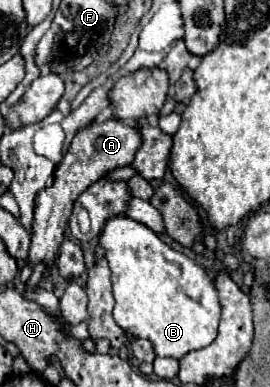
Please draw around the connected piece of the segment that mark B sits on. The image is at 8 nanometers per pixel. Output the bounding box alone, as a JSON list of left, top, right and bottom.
[100,215,220,359]

